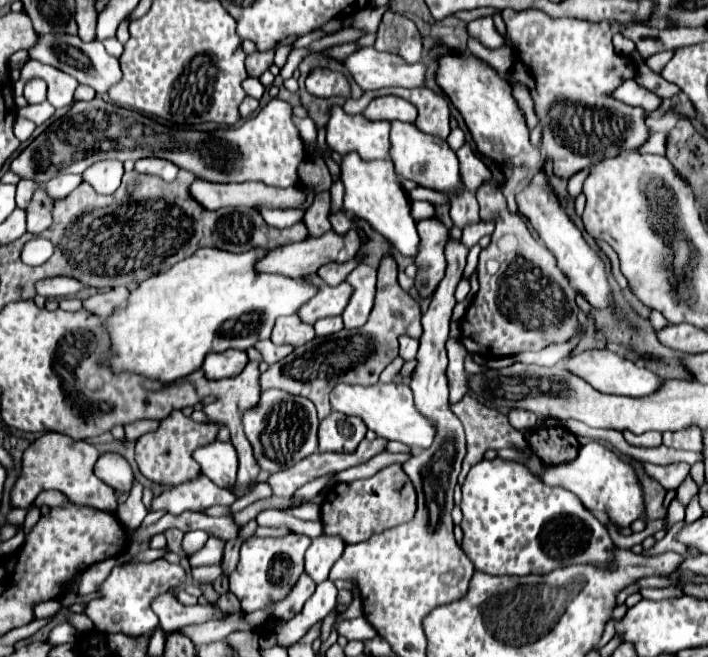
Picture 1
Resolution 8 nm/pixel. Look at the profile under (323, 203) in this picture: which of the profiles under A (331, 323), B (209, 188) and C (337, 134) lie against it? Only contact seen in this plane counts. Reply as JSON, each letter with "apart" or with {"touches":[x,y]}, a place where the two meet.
{"A":"apart","B":{"touches":[312,202]},"C":"apart"}

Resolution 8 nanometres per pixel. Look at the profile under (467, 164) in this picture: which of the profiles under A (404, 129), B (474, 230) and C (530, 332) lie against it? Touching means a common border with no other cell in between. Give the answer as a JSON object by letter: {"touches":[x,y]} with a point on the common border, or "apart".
{"A":{"touches":[459,170]},"B":"apart","C":{"touches":[482,184]}}

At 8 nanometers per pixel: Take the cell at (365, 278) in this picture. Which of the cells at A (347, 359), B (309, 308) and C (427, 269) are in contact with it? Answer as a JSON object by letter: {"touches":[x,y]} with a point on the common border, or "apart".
{"A":{"touches":[371,307]},"B":{"touches":[351,295]},"C":"apart"}

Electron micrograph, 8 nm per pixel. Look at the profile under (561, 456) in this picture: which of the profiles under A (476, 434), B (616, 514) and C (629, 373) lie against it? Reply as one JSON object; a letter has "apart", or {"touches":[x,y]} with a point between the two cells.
{"A":{"touches":[527,440]},"B":{"touches":[567,463]},"C":"apart"}

